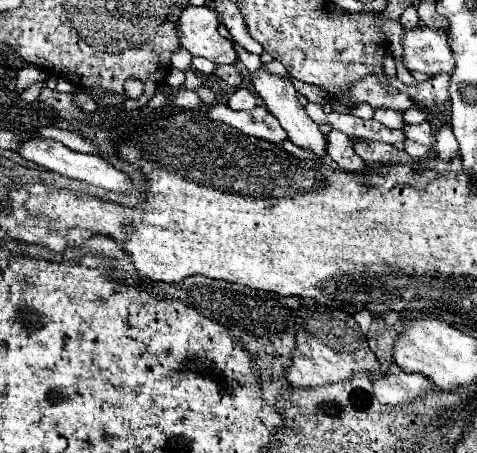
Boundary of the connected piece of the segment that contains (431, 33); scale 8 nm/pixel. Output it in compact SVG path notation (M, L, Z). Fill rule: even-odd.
M402 27L402 63L410 71L422 73L454 73L454 57L442 29Z

